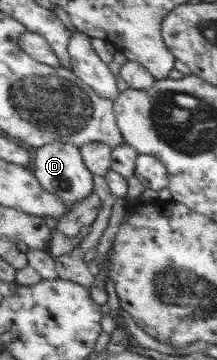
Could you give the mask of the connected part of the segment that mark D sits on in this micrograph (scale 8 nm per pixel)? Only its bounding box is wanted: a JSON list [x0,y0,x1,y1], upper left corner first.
[33,141,93,210]

